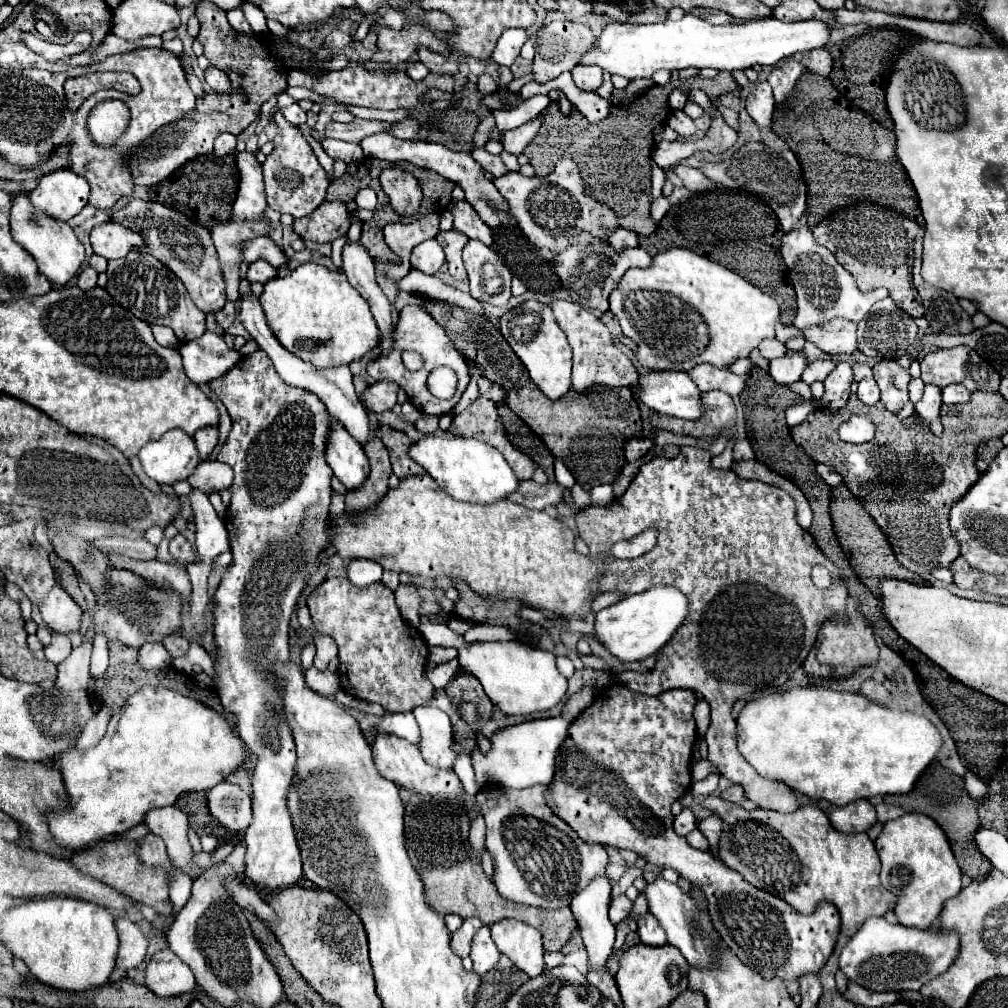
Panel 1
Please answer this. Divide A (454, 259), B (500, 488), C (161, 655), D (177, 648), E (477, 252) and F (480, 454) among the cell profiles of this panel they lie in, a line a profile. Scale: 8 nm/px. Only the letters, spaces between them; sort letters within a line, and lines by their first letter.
A
B F
C
D
E

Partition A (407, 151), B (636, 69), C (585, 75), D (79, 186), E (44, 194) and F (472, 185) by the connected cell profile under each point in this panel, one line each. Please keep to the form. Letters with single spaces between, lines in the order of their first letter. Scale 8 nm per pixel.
A F
B
C
D E

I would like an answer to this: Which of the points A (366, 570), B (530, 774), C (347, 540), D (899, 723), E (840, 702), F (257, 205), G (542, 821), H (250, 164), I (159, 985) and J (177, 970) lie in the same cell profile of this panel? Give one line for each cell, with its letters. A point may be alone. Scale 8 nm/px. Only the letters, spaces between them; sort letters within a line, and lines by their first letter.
A
B
C
D E
F H
G
I J

